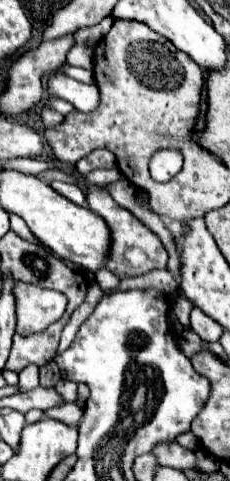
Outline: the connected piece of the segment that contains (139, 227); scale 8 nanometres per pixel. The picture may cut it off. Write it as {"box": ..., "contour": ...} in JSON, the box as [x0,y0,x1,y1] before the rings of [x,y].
{"box":[87,168,167,278],"contour":[[[97,168],[91,170],[87,176],[89,182],[89,190],[87,190],[87,206],[99,214],[111,228],[111,254],[109,254],[109,262],[107,262],[107,270],[119,274],[121,278],[125,276],[139,276],[145,274],[149,270],[155,268],[165,268],[167,266],[167,250],[163,248],[161,240],[157,238],[157,234],[153,234],[139,218],[135,218],[129,210],[121,208],[105,190],[99,190],[99,186],[107,186],[111,182],[117,182],[123,178],[118,168]]]}

